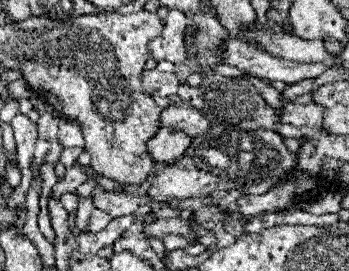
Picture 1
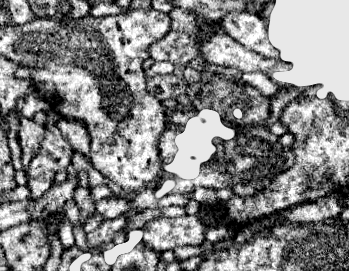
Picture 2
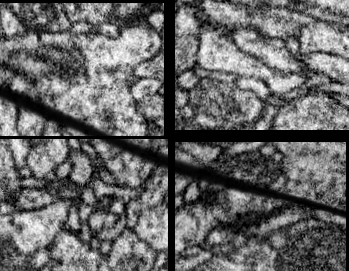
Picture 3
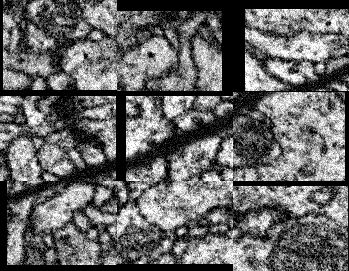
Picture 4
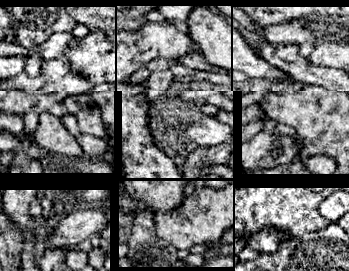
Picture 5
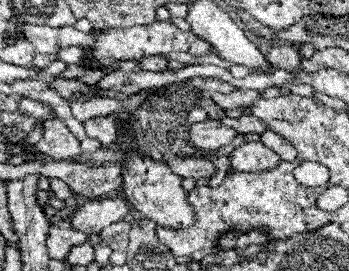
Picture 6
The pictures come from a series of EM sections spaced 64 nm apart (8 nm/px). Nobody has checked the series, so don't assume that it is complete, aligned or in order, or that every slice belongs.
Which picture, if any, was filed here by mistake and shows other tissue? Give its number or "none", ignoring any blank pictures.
none

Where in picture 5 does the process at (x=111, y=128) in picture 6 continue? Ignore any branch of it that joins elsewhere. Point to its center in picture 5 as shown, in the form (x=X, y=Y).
(x=89, y=121)

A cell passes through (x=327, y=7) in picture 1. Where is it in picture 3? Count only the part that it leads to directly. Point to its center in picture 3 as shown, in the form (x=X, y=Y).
(x=314, y=38)

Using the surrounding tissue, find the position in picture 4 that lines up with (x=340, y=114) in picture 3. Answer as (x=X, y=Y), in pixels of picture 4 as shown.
(x=333, y=99)

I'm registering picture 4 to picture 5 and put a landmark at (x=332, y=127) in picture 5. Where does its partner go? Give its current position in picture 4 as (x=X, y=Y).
(x=312, y=128)

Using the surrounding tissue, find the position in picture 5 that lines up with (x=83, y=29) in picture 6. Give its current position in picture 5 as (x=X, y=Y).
(x=83, y=37)

